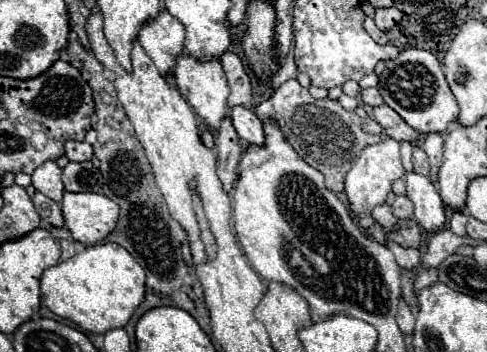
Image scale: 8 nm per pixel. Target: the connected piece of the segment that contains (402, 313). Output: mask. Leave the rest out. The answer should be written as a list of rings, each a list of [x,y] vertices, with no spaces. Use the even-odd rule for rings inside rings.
[[[401,298],[399,302],[399,312],[397,312],[397,324],[401,328],[401,332],[405,334],[411,334],[413,332],[413,324],[415,324],[415,318],[411,314],[411,308],[407,306],[407,302]]]

